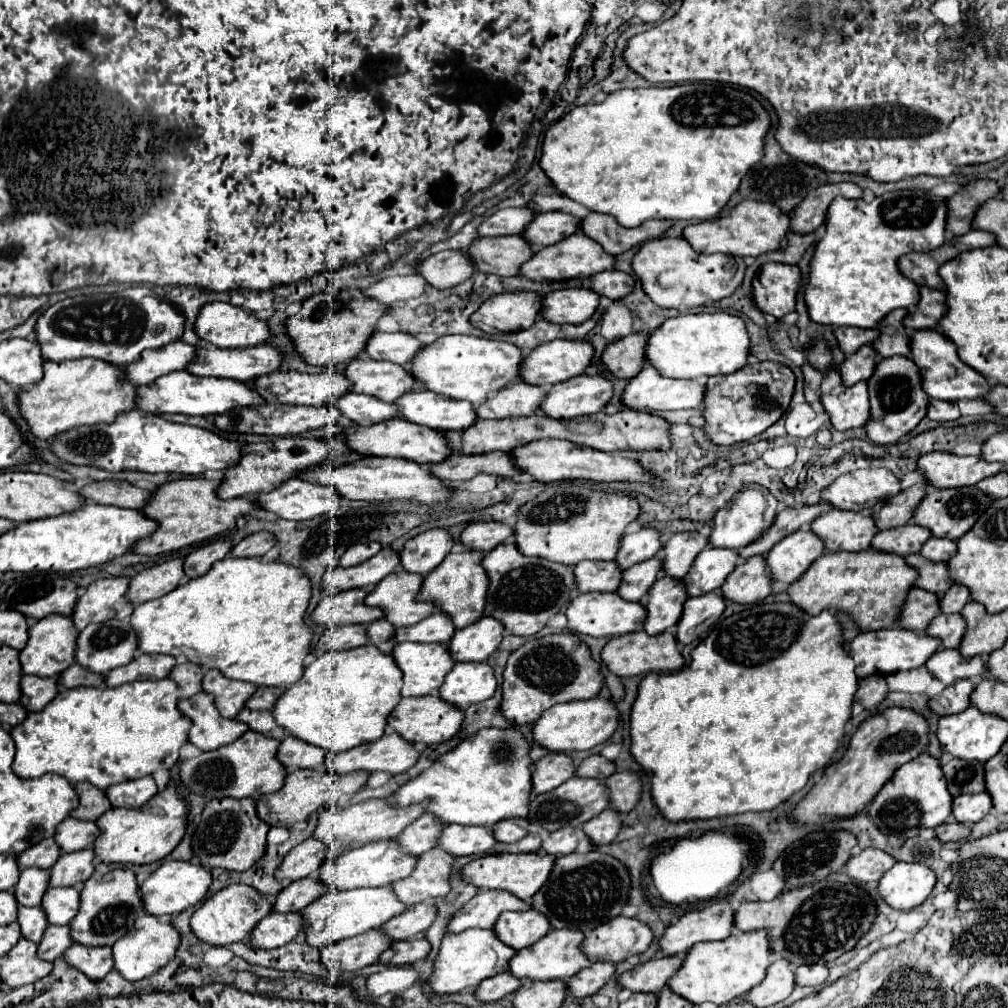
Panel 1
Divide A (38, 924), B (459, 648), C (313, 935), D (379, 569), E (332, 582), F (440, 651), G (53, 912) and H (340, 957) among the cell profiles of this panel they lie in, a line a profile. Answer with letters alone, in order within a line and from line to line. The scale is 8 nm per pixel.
A
B
C
D E
F
G
H

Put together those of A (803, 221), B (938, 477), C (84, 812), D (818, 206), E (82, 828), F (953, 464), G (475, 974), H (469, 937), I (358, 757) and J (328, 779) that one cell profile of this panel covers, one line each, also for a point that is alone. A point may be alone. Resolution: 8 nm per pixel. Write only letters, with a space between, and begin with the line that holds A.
A D
B F
C
E
G H
I
J

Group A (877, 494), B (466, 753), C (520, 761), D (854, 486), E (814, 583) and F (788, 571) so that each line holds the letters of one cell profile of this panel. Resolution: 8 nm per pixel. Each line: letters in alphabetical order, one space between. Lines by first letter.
A D
B C
E
F

